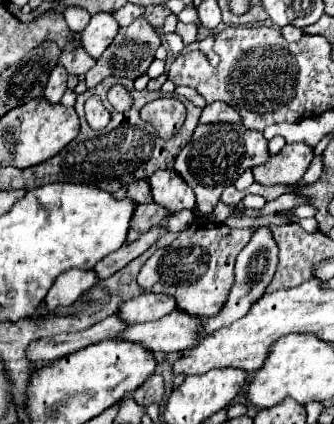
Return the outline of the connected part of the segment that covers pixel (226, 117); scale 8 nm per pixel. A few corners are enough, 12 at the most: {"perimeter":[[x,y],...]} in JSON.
{"perimeter":[[222,101],[204,107],[200,123],[242,123]]}

